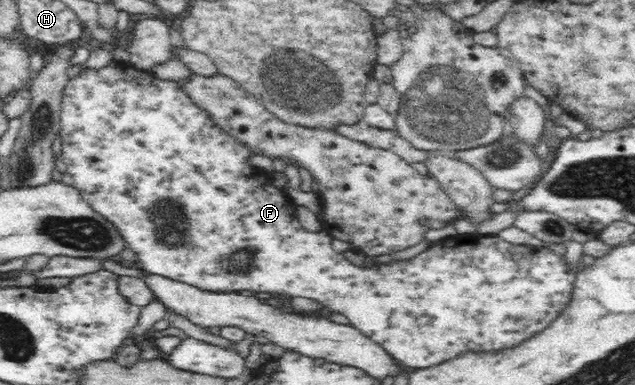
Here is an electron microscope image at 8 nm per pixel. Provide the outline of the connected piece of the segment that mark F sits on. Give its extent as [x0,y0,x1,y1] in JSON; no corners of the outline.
[60,63,575,368]

